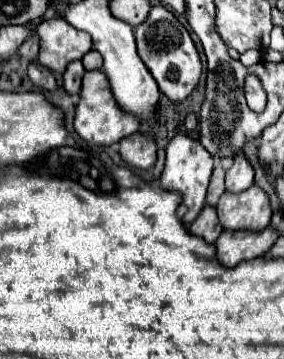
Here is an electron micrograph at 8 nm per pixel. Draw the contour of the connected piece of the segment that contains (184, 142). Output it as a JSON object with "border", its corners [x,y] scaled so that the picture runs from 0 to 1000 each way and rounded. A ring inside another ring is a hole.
{"border":[[[644,370],[616,376],[595,393],[581,426],[588,426],[588,448],[581,448],[574,487],[560,499],[567,521],[595,526],[595,532],[630,532],[644,543],[644,571],[658,577],[644,616],[673,621],[708,593],[708,582],[722,571],[729,515],[736,515],[736,493],[743,493],[743,476],[750,476],[750,437],[694,387],[673,387],[665,376],[644,376]]]}

